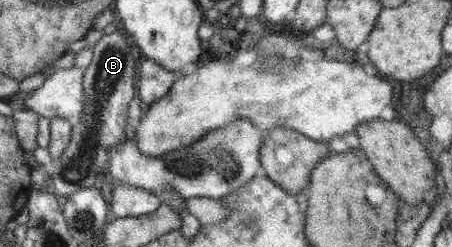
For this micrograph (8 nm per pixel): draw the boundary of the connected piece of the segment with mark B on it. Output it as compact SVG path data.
M119 30L103 34L92 52L92 63L84 70L83 76L83 113L72 127L71 141L66 150L47 167L54 193L60 196L67 197L80 189L94 187L96 177L105 172L110 160L107 150L127 140L126 118L128 104L136 96L138 58Z

